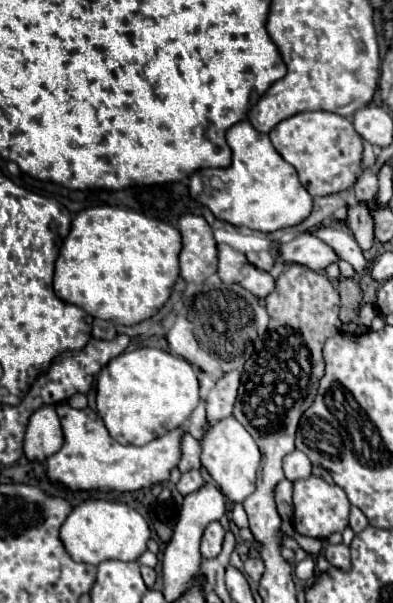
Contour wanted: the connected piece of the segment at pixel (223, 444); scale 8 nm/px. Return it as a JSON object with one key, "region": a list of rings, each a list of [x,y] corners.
{"region":[[[234,417],[220,419],[218,423],[212,425],[206,423],[200,439],[200,447],[202,447],[202,455],[200,455],[202,465],[206,467],[206,471],[212,475],[212,479],[218,483],[218,487],[224,491],[224,495],[230,501],[242,503],[248,495],[256,491],[256,469],[260,463],[260,451],[252,435]]]}

